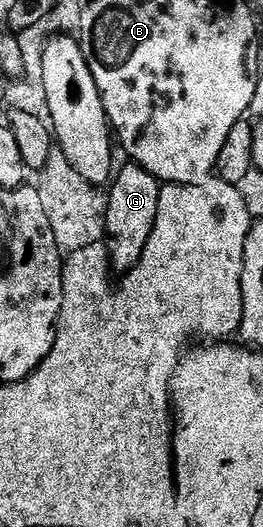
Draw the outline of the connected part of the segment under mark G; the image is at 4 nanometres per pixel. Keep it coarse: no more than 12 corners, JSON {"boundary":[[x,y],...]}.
{"boundary":[[125,162],[106,191],[111,270],[138,265],[158,217],[159,179]]}

